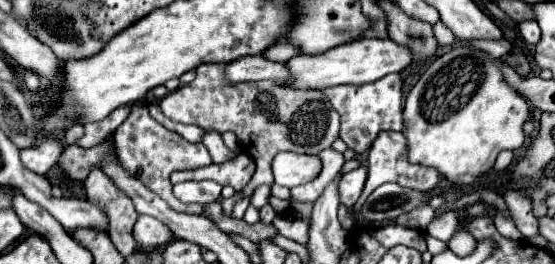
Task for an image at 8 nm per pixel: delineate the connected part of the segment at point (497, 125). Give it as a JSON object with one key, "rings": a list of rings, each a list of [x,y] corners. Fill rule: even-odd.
{"rings":[[[473,46],[451,48],[429,64],[419,82],[407,94],[403,134],[409,140],[409,162],[433,166],[453,186],[467,188],[495,164],[501,150],[517,150],[523,146],[523,124],[529,120],[529,116],[531,110],[527,100],[513,86],[509,86],[495,58]]]}

